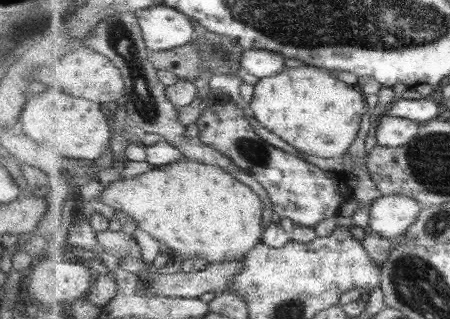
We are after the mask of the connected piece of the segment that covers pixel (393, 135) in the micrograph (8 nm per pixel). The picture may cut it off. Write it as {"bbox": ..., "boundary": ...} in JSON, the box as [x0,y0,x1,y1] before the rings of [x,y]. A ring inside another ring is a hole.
{"bbox":[377,114,422,148],"boundary":[[[390,114],[380,118],[377,128],[377,140],[382,146],[398,148],[407,145],[422,128],[422,123],[409,118],[400,118]]]}

